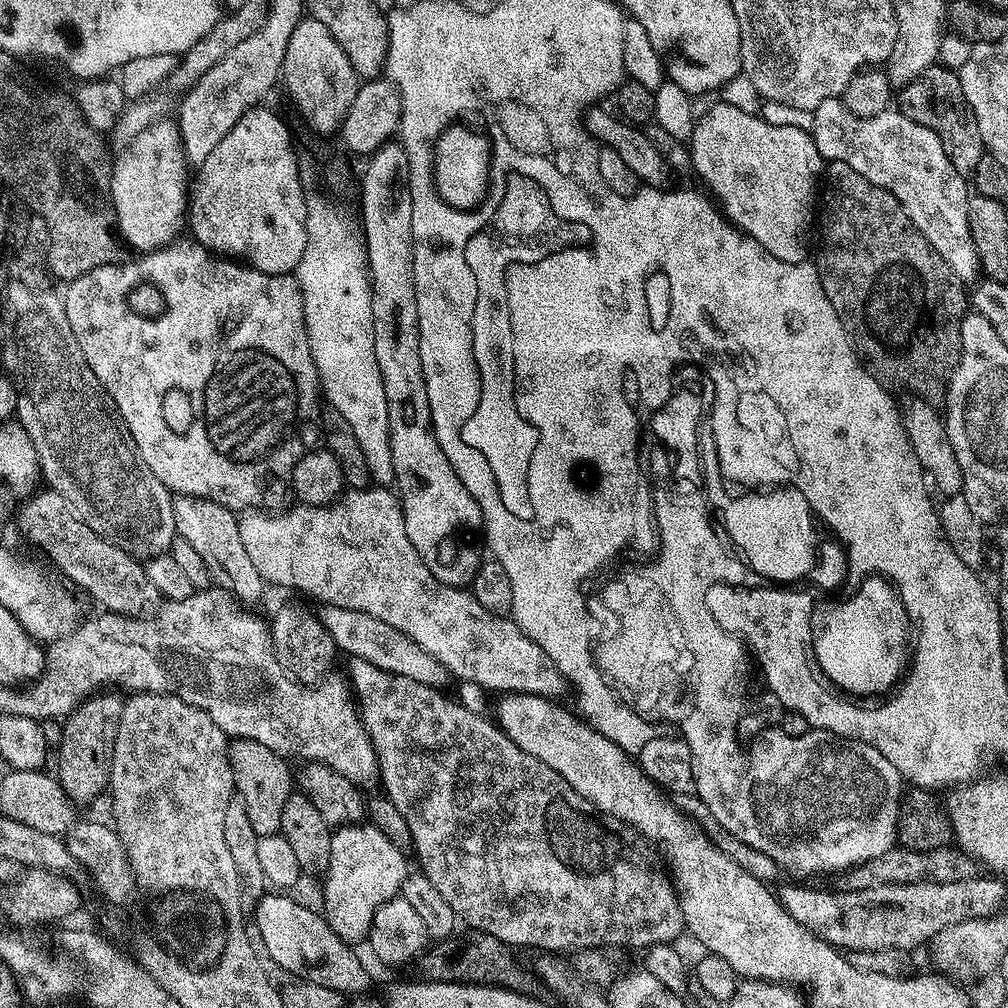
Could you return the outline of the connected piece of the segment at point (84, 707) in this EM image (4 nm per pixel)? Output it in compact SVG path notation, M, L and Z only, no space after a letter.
M97 690L86 696L69 716L63 717L64 729L60 732L60 745L56 748L54 775L62 790L66 790L66 794L77 805L88 804L103 792L105 795L108 788L108 770L112 767L114 738L124 702L125 697L119 691Z

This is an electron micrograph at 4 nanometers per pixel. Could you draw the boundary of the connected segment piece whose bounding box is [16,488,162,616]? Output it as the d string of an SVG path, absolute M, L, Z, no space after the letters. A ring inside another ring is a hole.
M42 488L19 505L16 523L21 532L38 546L51 562L76 585L84 588L107 611L124 616L142 616L162 600L160 592L146 578L144 564L112 540L104 539L74 510L58 491ZM42 490L42 491L41 491Z

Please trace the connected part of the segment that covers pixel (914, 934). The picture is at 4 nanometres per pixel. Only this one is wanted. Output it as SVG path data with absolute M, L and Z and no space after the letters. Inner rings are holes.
M973 874L960 881L924 879L904 883L879 882L869 888L852 888L849 892L823 892L820 888L799 888L796 884L788 884L784 889L779 889L778 899L794 922L806 926L812 935L825 940L837 950L847 950L849 953L882 948L909 950L925 942L935 941L936 935L946 930L946 926L1000 911L1005 903L1005 881L1000 878L990 879L994 880Z

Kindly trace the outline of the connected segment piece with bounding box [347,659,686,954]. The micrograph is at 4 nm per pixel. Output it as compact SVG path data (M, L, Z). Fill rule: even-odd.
M353 659L349 664L347 679L354 693L355 703L358 705L360 721L372 739L376 751L378 780L379 783L384 783L383 795L387 796L390 802L394 802L394 806L398 806L398 814L402 814L408 826L411 843L413 845L416 843L416 856L420 859L419 871L423 872L426 878L430 878L430 882L434 882L438 894L446 898L446 902L456 911L457 917L463 923L464 920L468 923L469 929L490 934L503 941L506 946L515 946L517 949L518 947L544 948L540 950L547 950L552 954L568 954L564 952L572 954L581 948L605 946L612 950L617 950L616 948L647 950L654 944L671 944L679 941L680 931L683 933L686 925L684 916L680 912L675 883L661 853L636 829L622 820L589 810L578 799L572 787L558 773L550 770L546 762L534 758L534 754L522 751L487 715L468 710L452 696L451 698L443 696L443 691L439 687L387 672L371 665L370 662Z

